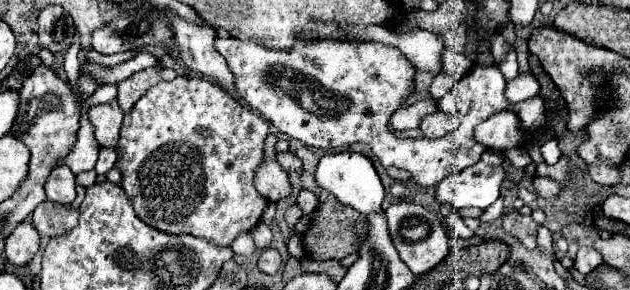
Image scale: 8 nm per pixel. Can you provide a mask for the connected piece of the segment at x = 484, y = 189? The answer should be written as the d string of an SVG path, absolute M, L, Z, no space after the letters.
M488 150L488 152L482 154L482 160L476 162L474 166L462 170L458 174L446 176L438 184L436 198L438 198L438 202L452 204L452 206L476 206L480 210L486 210L500 196L500 186L502 186L504 178L506 178L506 168L504 168L504 156L502 156L502 152Z

